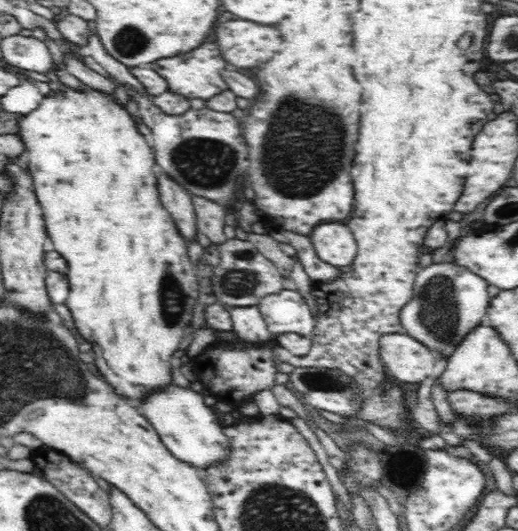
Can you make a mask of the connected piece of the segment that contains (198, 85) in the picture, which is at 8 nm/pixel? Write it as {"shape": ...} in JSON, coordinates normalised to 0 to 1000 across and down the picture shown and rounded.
{"shape":[[[403,73],[403,81],[396,81],[396,89],[380,89],[380,96],[369,96],[365,104],[340,104],[342,111],[311,109],[311,119],[292,117],[284,126],[301,134],[311,145],[319,147],[326,171],[342,175],[353,183],[369,183],[369,186],[392,186],[400,190],[403,183],[415,183],[419,175],[438,168],[438,156],[427,145],[427,134],[438,130],[438,119],[427,111],[419,85]]]}

